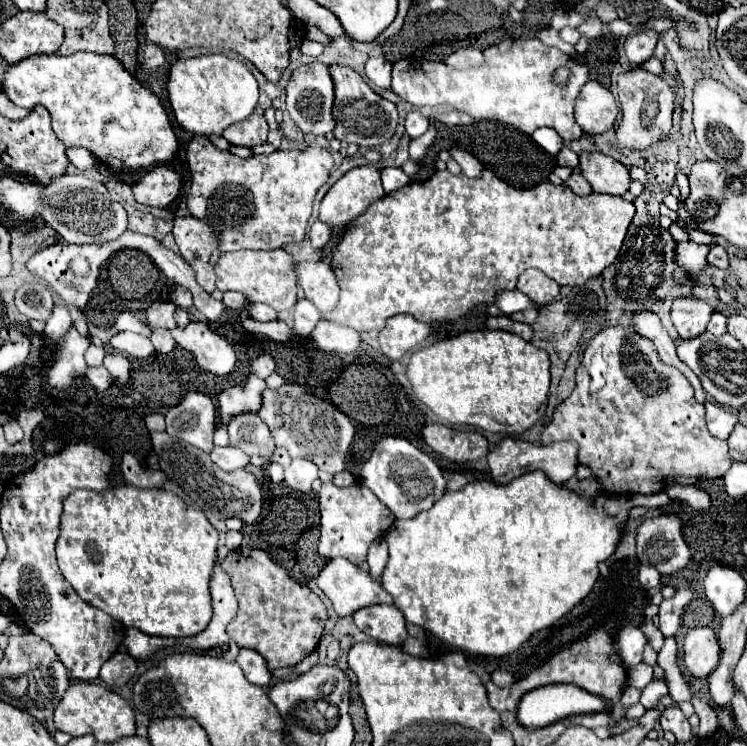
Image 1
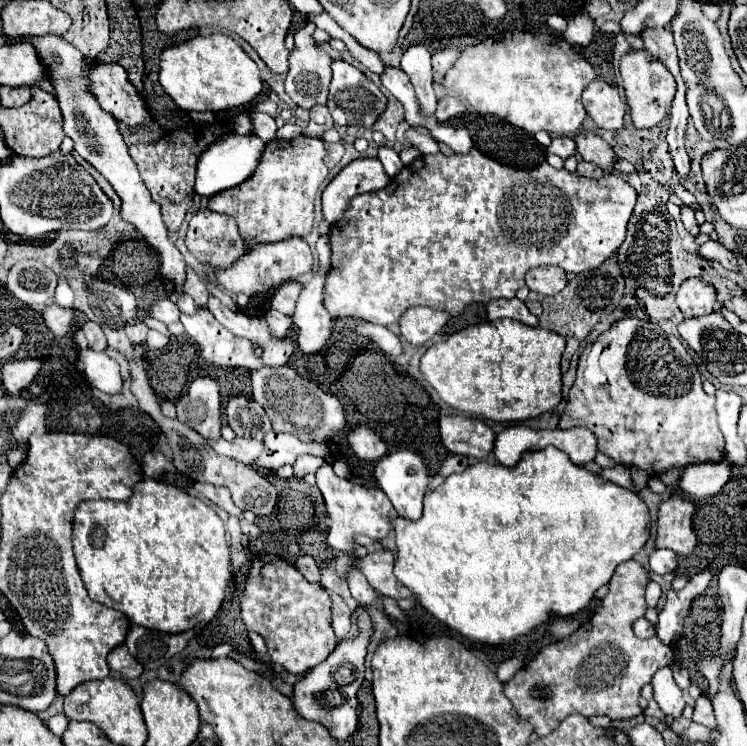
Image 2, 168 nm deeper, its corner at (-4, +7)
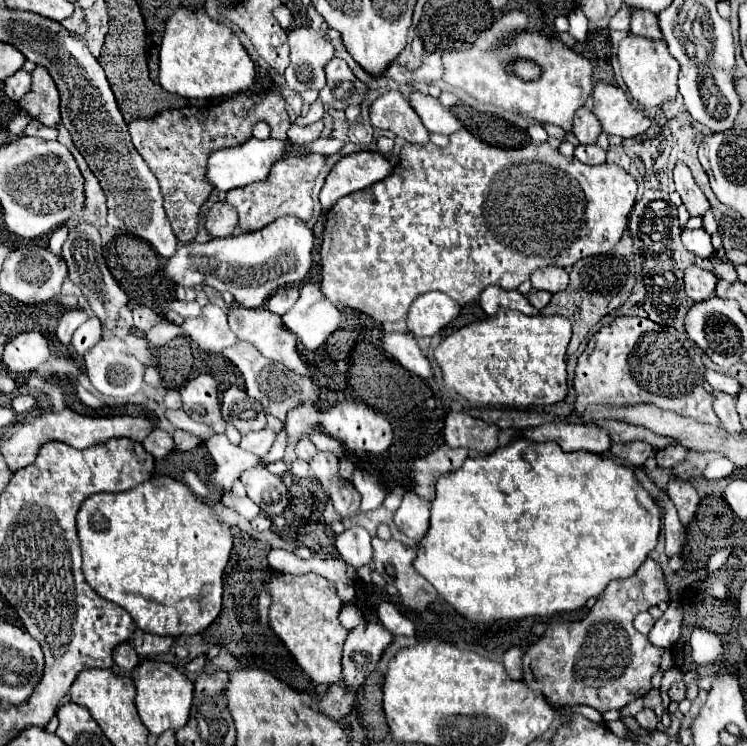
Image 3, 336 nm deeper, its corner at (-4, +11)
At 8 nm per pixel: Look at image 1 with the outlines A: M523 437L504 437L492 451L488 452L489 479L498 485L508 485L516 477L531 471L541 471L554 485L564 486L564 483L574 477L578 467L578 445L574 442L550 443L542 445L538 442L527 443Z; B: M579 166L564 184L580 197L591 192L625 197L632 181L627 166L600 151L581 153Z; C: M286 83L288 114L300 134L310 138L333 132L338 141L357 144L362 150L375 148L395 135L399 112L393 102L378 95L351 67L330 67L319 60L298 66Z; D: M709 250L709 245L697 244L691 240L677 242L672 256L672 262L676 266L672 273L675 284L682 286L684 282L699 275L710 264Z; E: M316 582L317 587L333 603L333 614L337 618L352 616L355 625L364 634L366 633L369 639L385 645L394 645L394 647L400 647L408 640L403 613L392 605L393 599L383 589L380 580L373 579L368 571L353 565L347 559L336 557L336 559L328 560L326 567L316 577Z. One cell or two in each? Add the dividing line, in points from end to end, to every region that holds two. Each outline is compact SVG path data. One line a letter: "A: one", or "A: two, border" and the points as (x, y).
A: one
B: two, border (577, 168), (590, 185), (592, 191)
C: two, border (329, 67), (328, 71), (333, 84), (334, 97), (331, 112), (335, 125), (332, 131)
D: one
E: two, border (391, 604), (377, 603), (362, 606), (351, 615)

